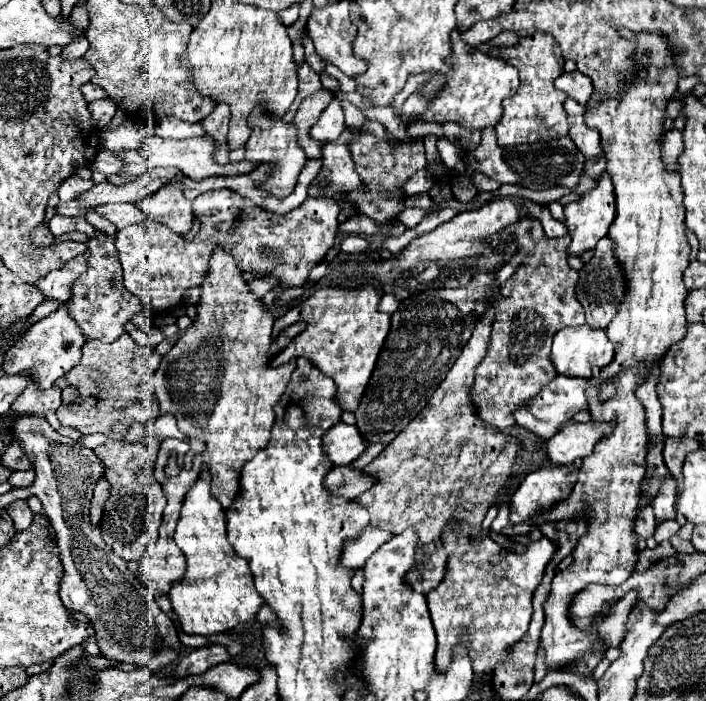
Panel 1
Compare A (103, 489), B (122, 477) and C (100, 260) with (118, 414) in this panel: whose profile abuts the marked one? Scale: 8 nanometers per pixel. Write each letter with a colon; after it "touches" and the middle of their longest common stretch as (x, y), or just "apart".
A: apart
B: touches (115, 438)
C: touches (106, 342)

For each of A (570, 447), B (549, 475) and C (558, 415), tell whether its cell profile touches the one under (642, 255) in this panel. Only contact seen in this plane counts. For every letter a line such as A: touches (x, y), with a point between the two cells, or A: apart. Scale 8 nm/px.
A: touches (605, 436)
B: touches (571, 490)
C: touches (587, 396)

